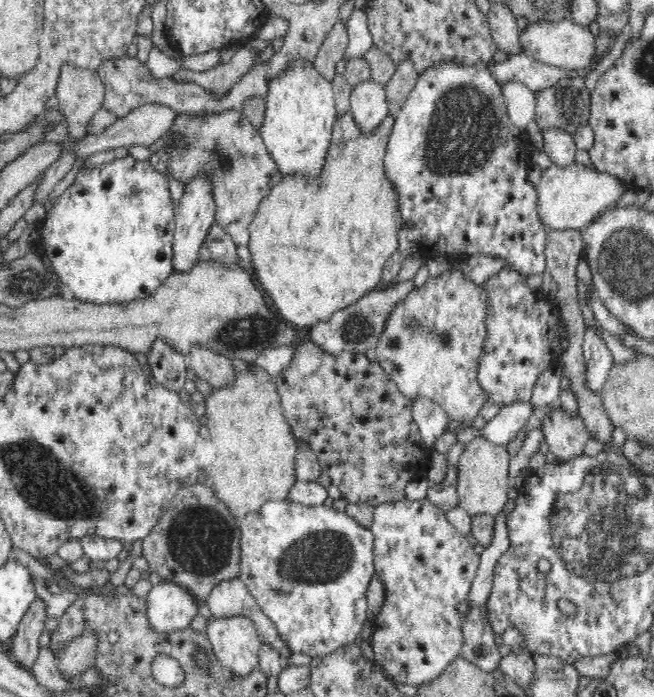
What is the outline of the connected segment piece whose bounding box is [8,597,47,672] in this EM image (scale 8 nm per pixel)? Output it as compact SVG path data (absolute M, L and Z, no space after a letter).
M34 598L30 608L22 620L18 622L18 630L14 634L11 649L8 650L10 656L20 662L23 670L31 672L39 656L39 638L44 631L46 622L46 603L42 599Z

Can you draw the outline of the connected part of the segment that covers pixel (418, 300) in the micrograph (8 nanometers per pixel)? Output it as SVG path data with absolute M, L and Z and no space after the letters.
M450 268L437 277L429 276L420 288L416 287L394 306L386 319L385 330L375 346L377 361L396 383L398 390L411 400L426 397L437 402L455 427L469 424L488 401L480 381L476 380L476 362L484 348L486 335L484 318L485 300L488 298L484 284L474 283L458 269Z

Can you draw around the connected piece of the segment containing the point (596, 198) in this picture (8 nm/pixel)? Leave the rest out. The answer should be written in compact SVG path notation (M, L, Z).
M555 163L544 170L536 186L539 200L539 217L544 227L550 231L582 229L594 220L597 215L612 208L624 196L629 187L627 183L606 172L594 168L582 167L573 163L572 167L558 167Z

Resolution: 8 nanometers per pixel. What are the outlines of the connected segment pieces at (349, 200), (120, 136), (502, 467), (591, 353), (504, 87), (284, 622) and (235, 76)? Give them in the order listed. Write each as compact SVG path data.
M350 110L338 114L332 124L321 174L285 175L254 214L248 231L253 275L272 307L298 330L309 331L318 322L328 322L332 314L355 304L374 288L382 287L382 268L398 248L403 224L396 188L392 187L384 167L394 121L394 114L388 114L374 130L366 131L355 122Z
M150 103L136 107L130 114L124 118L117 119L110 126L107 126L100 134L86 135L80 139L74 146L76 159L87 159L89 155L111 148L129 147L132 145L145 145L149 147L158 138L164 137L171 129L177 112L170 107Z
M476 436L474 440L465 444L461 452L457 468L457 493L459 506L470 516L476 514L492 515L498 514L508 500L508 489L512 486L508 478L510 456L506 446L490 443L484 436Z
M590 326L585 330L583 351L586 361L586 386L599 393L608 378L610 368L612 368L612 353L606 347L600 331L592 329Z
M521 82L500 84L509 119L525 131L526 126L534 120L536 93Z
M286 499L284 501L268 500L262 504L260 510L246 514L238 522L240 529L240 576L239 579L248 587L250 594L256 599L264 614L270 617L276 627L276 632L281 636L281 641L285 642L291 652L305 654L310 657L324 657L332 655L336 650L348 644L355 644L360 637L362 625L367 620L367 600L366 592L368 584L375 574L373 542L374 535L370 530L365 529L356 519L348 516L345 512L336 511L332 507L325 505L304 506Z
M245 46L231 57L228 63L220 63L210 70L196 72L195 70L181 70L176 76L176 82L195 82L212 93L227 93L232 86L244 76L252 66L259 61L258 51Z

